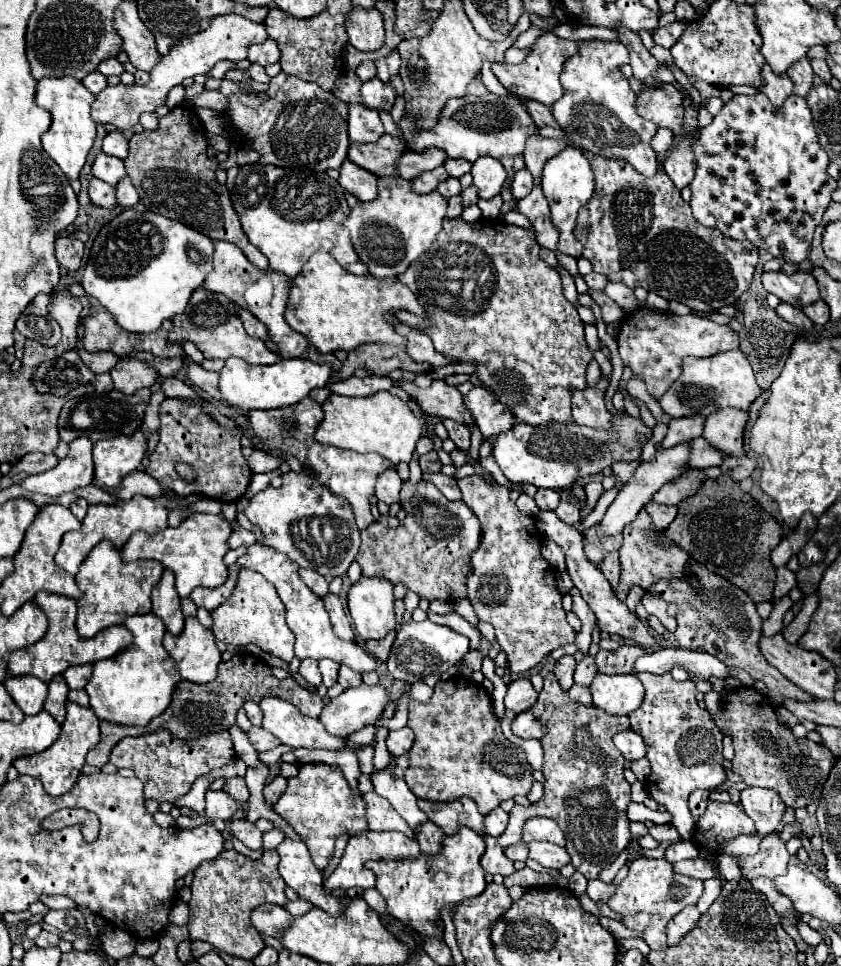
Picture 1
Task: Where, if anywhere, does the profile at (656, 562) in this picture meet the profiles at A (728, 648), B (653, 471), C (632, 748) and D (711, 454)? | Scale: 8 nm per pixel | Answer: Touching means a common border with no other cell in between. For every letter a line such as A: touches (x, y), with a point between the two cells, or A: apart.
A: touches (671, 578)
B: touches (632, 521)
C: apart
D: apart

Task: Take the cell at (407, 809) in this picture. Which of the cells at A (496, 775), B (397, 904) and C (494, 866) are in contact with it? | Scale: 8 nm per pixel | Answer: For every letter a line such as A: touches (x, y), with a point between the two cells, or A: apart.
A: touches (410, 788)
B: apart
C: apart

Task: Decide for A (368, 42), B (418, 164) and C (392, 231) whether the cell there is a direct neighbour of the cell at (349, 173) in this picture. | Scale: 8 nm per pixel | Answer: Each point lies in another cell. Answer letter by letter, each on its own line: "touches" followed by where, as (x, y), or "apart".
A: apart
B: apart
C: touches (377, 194)

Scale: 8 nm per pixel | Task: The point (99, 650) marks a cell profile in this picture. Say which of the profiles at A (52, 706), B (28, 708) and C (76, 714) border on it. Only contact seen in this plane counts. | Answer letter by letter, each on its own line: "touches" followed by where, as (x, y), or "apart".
A: touches (54, 676)
B: touches (29, 675)
C: apart

